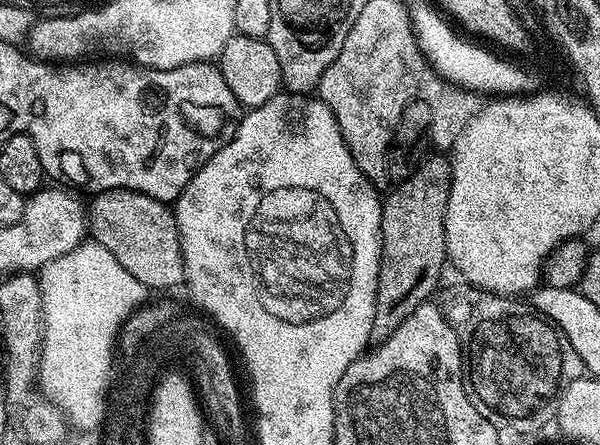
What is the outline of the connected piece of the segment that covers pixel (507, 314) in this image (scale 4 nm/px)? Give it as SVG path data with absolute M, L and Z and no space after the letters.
M472 293L476 295L460 295L457 299L452 299L448 303L448 307L443 308L444 317L452 327L452 331L458 337L458 345L460 346L460 380L464 382L464 392L470 397L470 405L474 405L474 409L478 409L478 413L482 413L482 417L486 417L497 425L509 425L516 420L517 415L528 415L528 411L532 411L532 403L546 403L544 399L549 399L551 395L555 400L559 396L565 384L574 382L581 378L582 364L580 359L574 354L569 354L569 359L564 363L564 351L566 352L565 344L562 342L562 335L559 330L547 318L541 317L539 314L531 313L527 315L524 311L507 311L503 307L503 302L497 298L489 297L484 293Z

